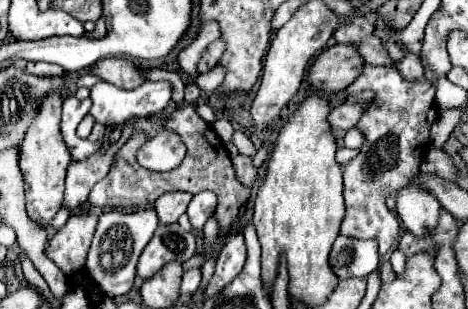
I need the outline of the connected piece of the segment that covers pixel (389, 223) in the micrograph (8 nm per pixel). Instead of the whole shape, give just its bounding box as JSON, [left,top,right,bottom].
[341,65,437,255]

